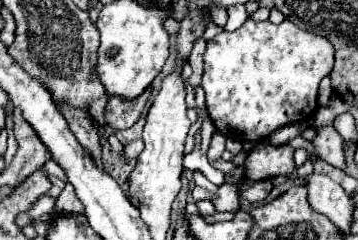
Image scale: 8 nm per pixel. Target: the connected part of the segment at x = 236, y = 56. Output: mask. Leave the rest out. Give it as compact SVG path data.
M249 18L235 32L219 32L209 40L203 62L205 70L201 88L205 90L207 110L217 132L241 142L261 142L281 126L313 118L317 110L319 82L333 70L333 46L327 38L303 32L289 20L275 26L271 22L255 22Z

